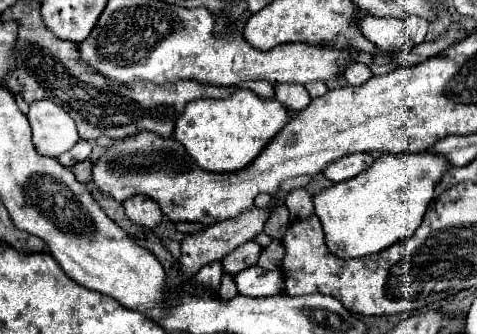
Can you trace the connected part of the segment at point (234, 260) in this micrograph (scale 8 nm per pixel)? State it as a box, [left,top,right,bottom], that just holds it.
[222,241,260,275]

